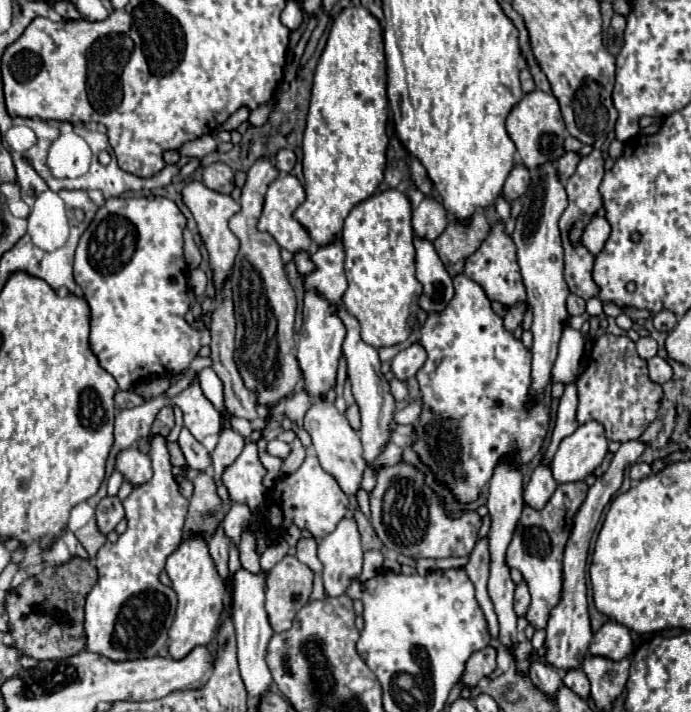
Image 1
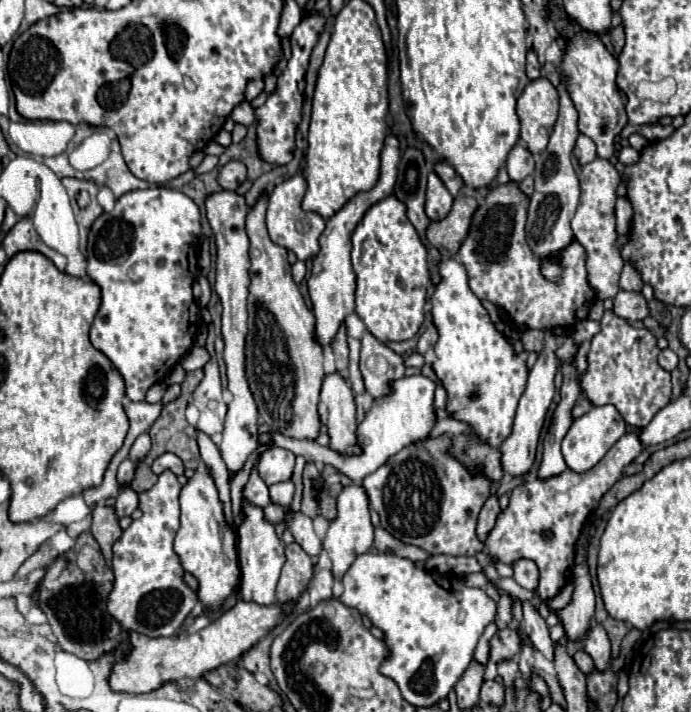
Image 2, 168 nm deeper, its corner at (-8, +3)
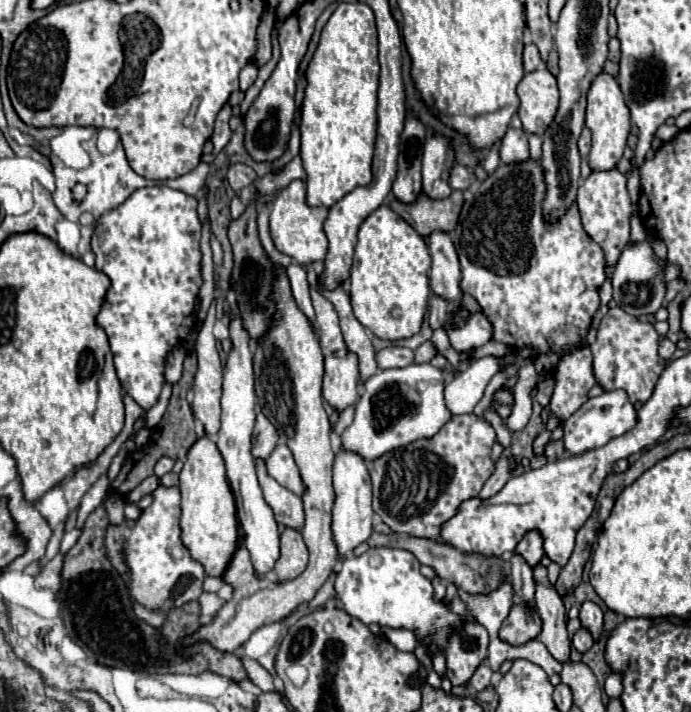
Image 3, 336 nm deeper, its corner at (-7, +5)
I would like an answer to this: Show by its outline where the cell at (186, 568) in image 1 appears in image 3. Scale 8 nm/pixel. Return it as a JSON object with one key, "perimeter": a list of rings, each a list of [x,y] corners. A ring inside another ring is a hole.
{"perimeter":[[[208,436],[198,438],[190,446],[180,472],[180,492],[182,542],[190,550],[192,558],[204,566],[206,576],[222,576],[238,548],[238,518],[234,510],[234,494],[230,494],[230,484],[226,482],[222,454],[218,454],[216,444]]]}

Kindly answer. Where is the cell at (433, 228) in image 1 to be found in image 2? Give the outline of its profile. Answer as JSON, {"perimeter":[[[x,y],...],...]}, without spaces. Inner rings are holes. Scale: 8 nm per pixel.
{"perimeter":[[[431,172],[429,174],[429,186],[427,186],[425,214],[433,222],[443,220],[443,216],[447,216],[447,212],[451,210],[451,204],[453,204],[453,196],[447,192],[447,188],[439,180],[439,176],[435,172]]]}

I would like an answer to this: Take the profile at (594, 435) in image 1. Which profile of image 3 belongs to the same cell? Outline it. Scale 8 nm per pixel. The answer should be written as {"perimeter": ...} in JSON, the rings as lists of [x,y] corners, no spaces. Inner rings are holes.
{"perimeter":[[[612,390],[604,392],[596,398],[588,398],[566,422],[564,422],[564,446],[568,454],[582,454],[592,448],[600,448],[606,442],[610,442],[616,436],[622,436],[624,432],[632,430],[638,420],[638,412],[634,404],[630,402],[628,394],[624,390]]]}

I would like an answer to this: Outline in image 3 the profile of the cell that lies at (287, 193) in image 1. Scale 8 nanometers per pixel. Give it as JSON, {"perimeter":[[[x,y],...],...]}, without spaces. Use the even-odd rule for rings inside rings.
{"perimeter":[[[302,180],[290,182],[272,202],[270,208],[270,234],[274,246],[288,254],[296,264],[306,266],[316,260],[324,260],[328,250],[328,240],[324,234],[324,220],[328,218],[328,208],[310,208],[306,204],[306,184]]]}

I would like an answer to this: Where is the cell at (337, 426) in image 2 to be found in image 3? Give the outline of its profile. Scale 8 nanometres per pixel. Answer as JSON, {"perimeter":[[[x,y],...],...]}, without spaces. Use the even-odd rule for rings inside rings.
{"perimeter":[[[348,352],[346,356],[326,356],[324,358],[324,386],[322,396],[342,412],[346,406],[358,400],[358,358]]]}

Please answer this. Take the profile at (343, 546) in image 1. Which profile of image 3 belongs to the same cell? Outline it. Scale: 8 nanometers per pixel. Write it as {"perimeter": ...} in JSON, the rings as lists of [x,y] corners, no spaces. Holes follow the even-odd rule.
{"perimeter":[[[338,450],[334,456],[334,492],[336,502],[332,508],[332,532],[334,542],[338,546],[340,556],[344,556],[348,550],[354,550],[358,544],[366,542],[372,534],[372,486],[370,486],[370,474],[366,468],[366,460],[360,454],[354,454],[350,450]]]}

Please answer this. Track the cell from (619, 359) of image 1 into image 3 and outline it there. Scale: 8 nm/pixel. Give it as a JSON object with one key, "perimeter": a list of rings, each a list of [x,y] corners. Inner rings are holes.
{"perimeter":[[[612,306],[608,310],[608,314],[602,318],[602,322],[598,326],[598,338],[590,348],[592,348],[592,354],[594,354],[594,374],[596,374],[598,384],[604,390],[610,392],[610,390],[622,388],[622,390],[628,392],[632,404],[644,404],[652,396],[654,384],[656,384],[658,376],[662,374],[666,362],[658,356],[658,332],[654,330],[654,326],[650,322],[640,322],[638,318],[626,314],[622,308]]]}

